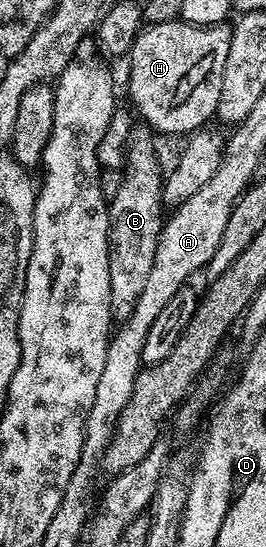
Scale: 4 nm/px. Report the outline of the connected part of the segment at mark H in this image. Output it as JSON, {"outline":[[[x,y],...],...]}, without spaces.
{"outline":[[[183,21],[166,25],[148,25],[137,35],[130,52],[132,64],[128,67],[128,95],[135,114],[140,115],[153,132],[164,135],[187,136],[203,128],[208,118],[216,115],[216,106],[222,93],[222,73],[226,69],[226,53],[230,49],[232,27],[195,27]]]}

